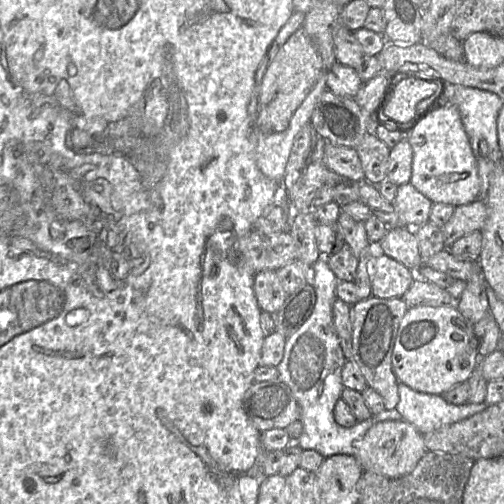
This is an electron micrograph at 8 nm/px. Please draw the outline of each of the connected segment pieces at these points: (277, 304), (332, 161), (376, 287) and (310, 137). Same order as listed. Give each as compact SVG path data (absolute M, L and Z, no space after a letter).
M274 270L255 274L254 292L261 311L271 313L276 313L289 296Z
M326 142L322 161L331 171L349 180L366 180L360 158L353 148Z
M371 252L368 271L372 295L378 298L401 298L416 279L415 271L382 252Z
M311 123L306 124L295 137L281 183L288 196L311 164L319 139Z

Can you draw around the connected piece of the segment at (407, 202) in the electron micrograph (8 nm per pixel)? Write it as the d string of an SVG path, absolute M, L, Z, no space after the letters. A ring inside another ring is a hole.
M410 182L397 187L396 197L391 203L402 226L419 227L429 221L433 203Z

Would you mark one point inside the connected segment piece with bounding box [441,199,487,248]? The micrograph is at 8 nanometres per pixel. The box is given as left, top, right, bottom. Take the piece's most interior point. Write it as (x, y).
(469, 218)

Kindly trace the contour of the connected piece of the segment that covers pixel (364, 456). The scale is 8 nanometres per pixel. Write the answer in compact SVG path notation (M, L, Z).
M388 420L373 425L361 440L353 443L354 457L363 471L371 471L388 478L400 478L411 473L427 452L423 435L404 420Z

